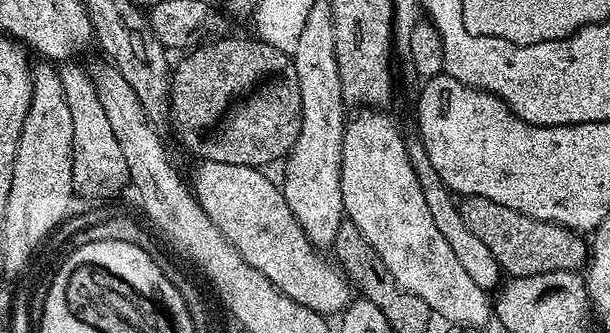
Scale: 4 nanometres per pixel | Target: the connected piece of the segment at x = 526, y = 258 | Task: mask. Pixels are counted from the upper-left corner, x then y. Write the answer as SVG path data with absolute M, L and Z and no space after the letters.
M480 195L466 196L459 203L459 212L465 221L465 229L489 248L489 253L497 257L500 272L508 276L520 279L554 271L579 271L588 262L588 240L580 232L562 227L560 223L525 217L525 213L517 213Z

